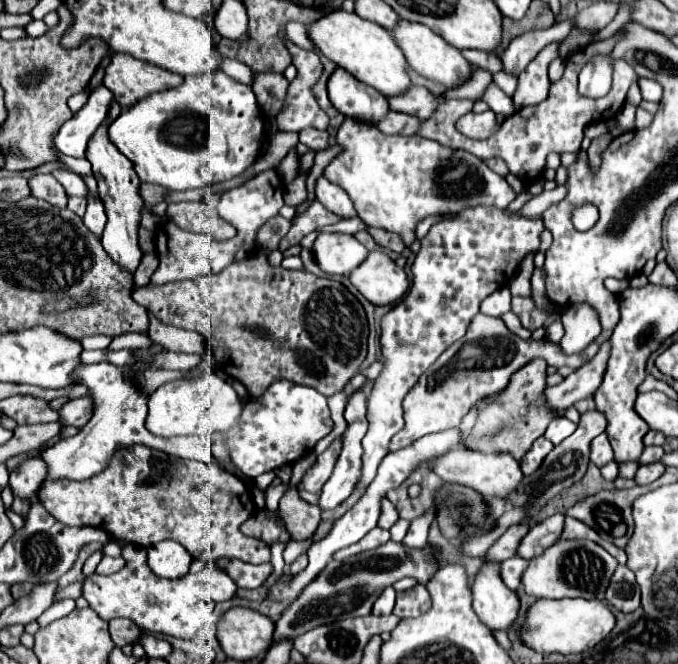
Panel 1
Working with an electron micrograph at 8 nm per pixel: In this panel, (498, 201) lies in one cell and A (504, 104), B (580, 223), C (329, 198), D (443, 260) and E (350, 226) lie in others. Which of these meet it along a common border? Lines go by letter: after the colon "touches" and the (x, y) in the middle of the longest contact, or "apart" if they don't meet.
A: apart
B: apart
C: touches (344, 190)
D: touches (472, 207)
E: touches (363, 221)

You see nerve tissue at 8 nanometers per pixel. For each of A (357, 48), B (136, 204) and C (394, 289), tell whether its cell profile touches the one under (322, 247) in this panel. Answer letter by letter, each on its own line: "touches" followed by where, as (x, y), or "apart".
A: apart
B: apart
C: touches (360, 264)

